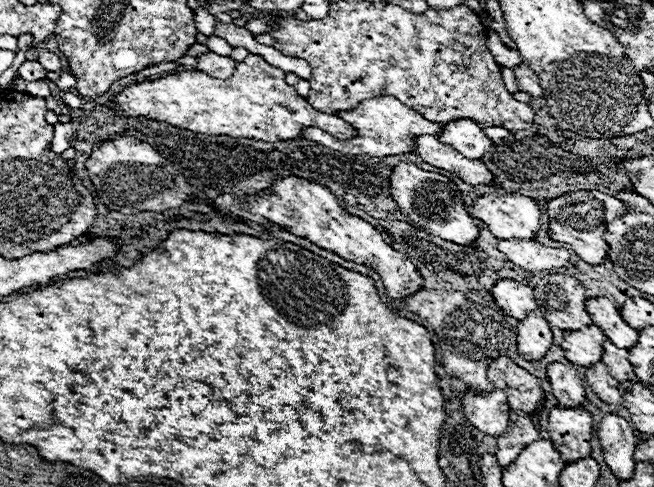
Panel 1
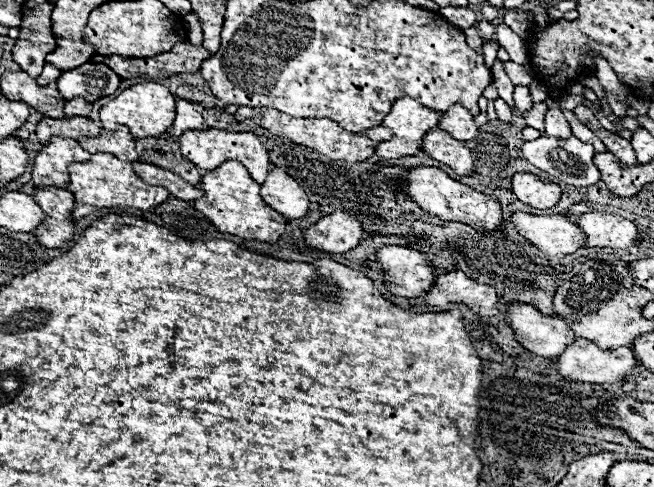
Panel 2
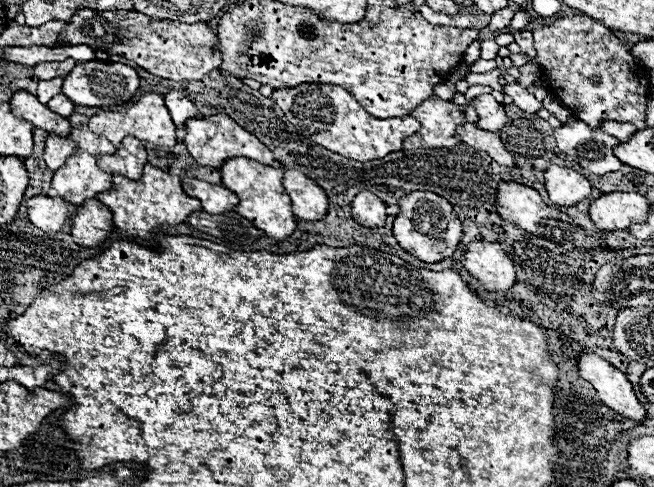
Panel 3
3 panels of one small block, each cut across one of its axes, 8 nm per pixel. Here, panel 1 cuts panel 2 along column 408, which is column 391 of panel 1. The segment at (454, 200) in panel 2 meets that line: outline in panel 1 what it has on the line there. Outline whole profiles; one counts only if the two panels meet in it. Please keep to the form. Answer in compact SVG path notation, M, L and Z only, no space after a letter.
M398 164L396 168L392 168L388 180L390 180L392 200L398 204L400 212L406 214L416 224L416 228L462 246L470 246L476 240L478 226L474 224L472 216L466 212L466 206L462 204L462 194L458 192L452 180L440 174L420 170L414 164Z

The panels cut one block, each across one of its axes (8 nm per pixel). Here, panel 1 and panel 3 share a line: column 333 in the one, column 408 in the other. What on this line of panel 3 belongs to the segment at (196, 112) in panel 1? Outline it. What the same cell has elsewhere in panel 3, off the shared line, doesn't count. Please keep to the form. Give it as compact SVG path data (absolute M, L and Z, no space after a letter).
M300 84L296 88L274 90L272 100L276 100L288 122L292 122L308 140L358 162L378 160L390 152L402 150L404 136L412 136L412 132L418 132L420 128L420 122L412 116L374 118L350 92L330 84Z

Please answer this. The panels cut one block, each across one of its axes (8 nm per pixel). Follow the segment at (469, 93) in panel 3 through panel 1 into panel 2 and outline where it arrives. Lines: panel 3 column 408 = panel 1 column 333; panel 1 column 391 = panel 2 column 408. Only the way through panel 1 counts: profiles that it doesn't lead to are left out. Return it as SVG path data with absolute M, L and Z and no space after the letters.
M410 96L398 98L382 122L392 128L392 140L378 144L376 154L380 158L402 158L416 156L422 150L424 132L430 132L440 124L440 112L432 108L424 108L424 104L412 100Z

